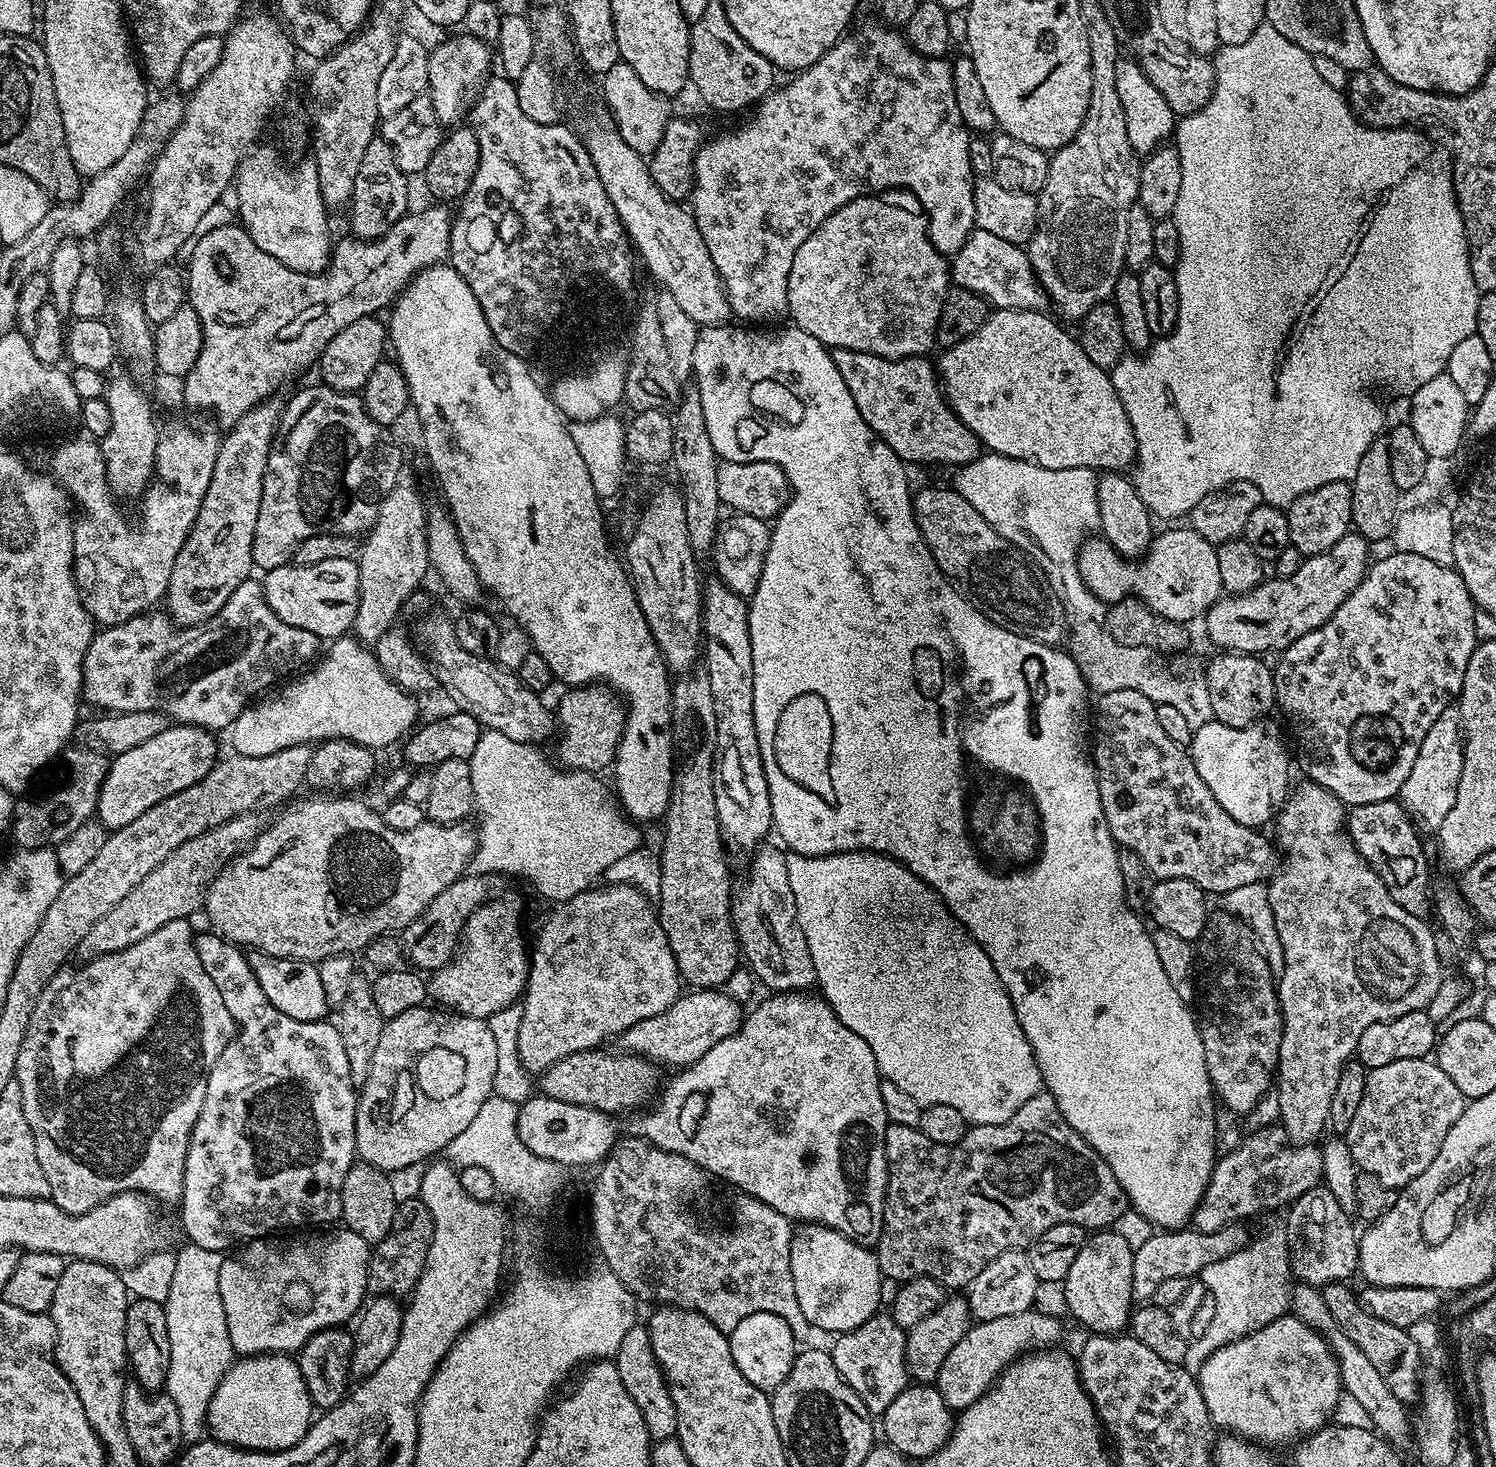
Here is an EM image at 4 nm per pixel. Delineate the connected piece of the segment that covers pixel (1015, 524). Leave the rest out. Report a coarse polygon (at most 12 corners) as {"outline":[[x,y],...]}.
{"outline":[[1010,466],[963,467],[974,510],[1025,532],[1079,620],[1106,605],[1080,581],[1084,531],[1100,518],[1093,473]]}

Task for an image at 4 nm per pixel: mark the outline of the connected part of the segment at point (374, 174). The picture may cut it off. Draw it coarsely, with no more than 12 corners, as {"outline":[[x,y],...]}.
{"outline":[[383,138],[366,146],[351,235],[375,242],[410,208],[409,177]]}

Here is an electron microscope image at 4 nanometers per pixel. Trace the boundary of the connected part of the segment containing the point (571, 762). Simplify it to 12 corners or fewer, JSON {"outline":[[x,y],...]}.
{"outline":[[600,682],[558,708],[559,763],[600,774],[616,762],[625,705]]}

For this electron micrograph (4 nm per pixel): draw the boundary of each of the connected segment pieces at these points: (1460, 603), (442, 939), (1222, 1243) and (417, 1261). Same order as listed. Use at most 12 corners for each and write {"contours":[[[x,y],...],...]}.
{"contours":[[[1393,551],[1279,653],[1307,779],[1399,797],[1478,643],[1455,567]],[[465,874],[402,930],[416,970],[454,955],[472,911],[501,877]],[[1243,1223],[1160,1230],[1132,1253],[1132,1295],[1199,1277],[1249,1243]],[[420,1199],[399,1201],[368,1257],[367,1291],[420,1281],[433,1234]]]}

